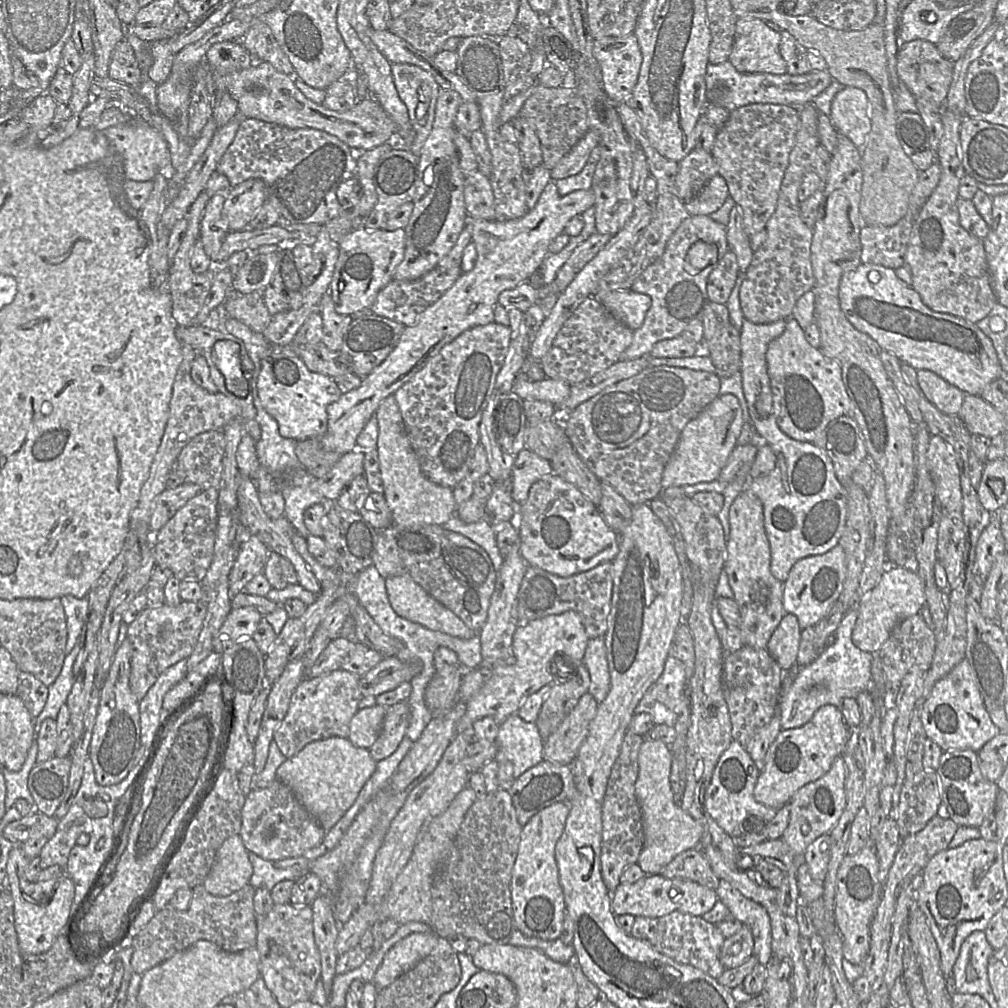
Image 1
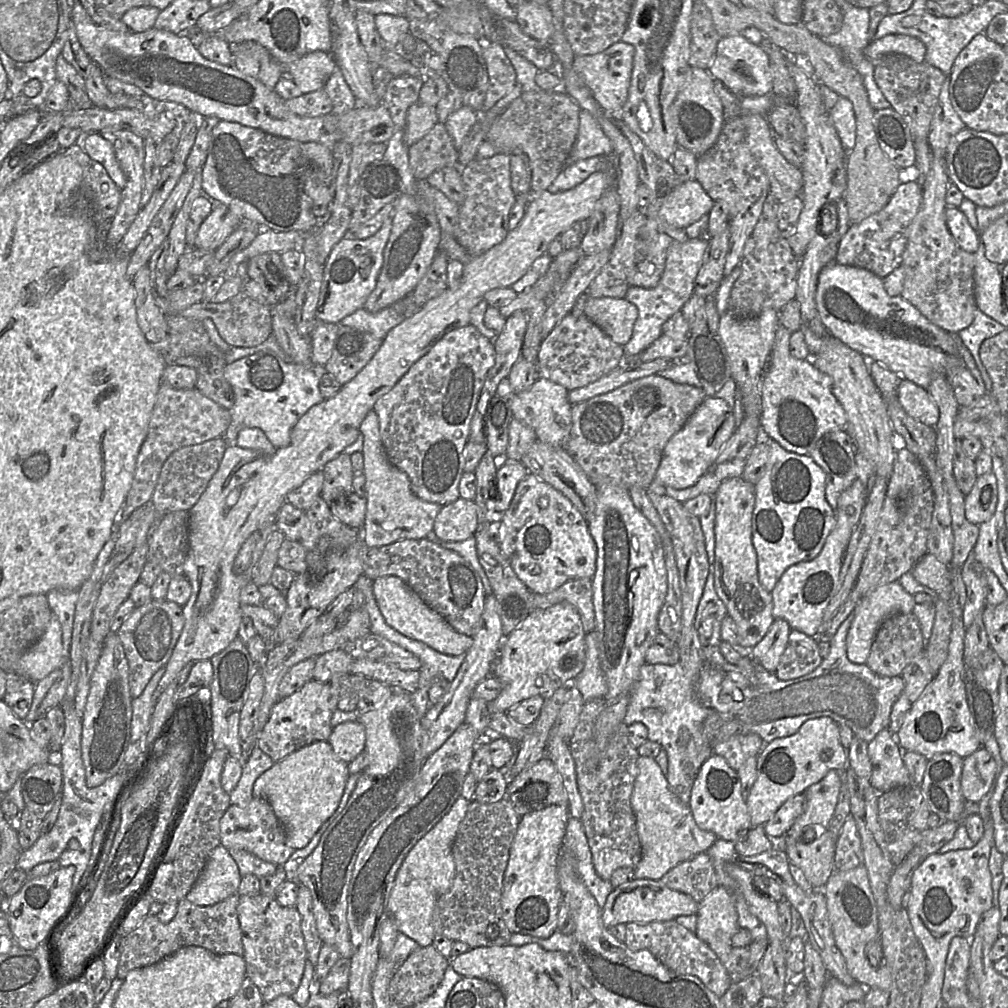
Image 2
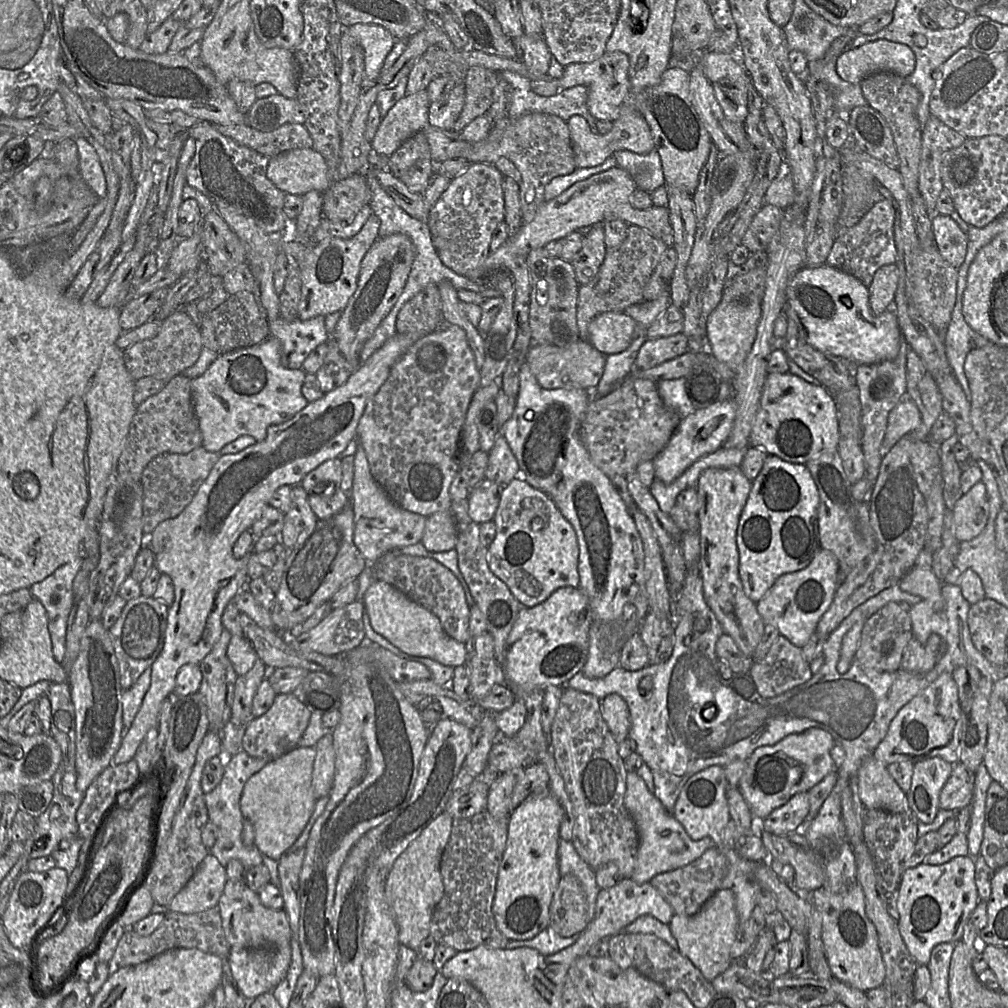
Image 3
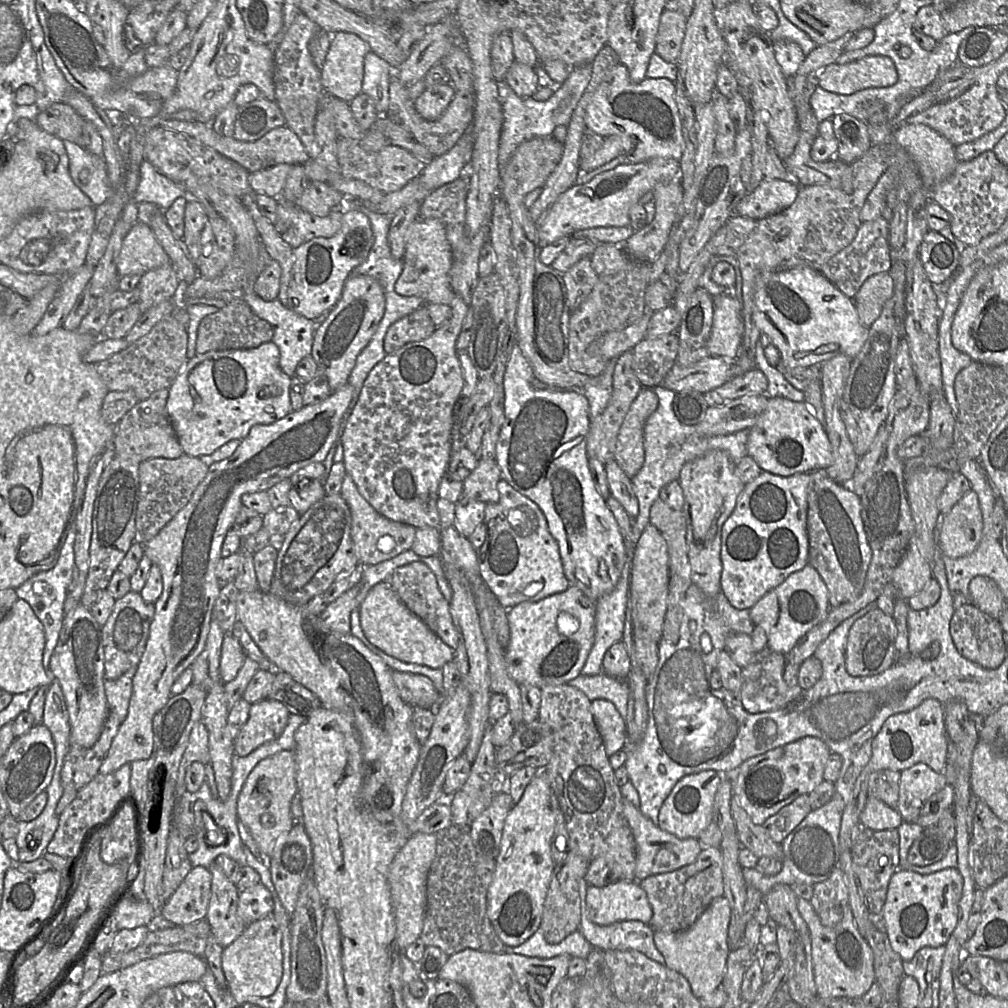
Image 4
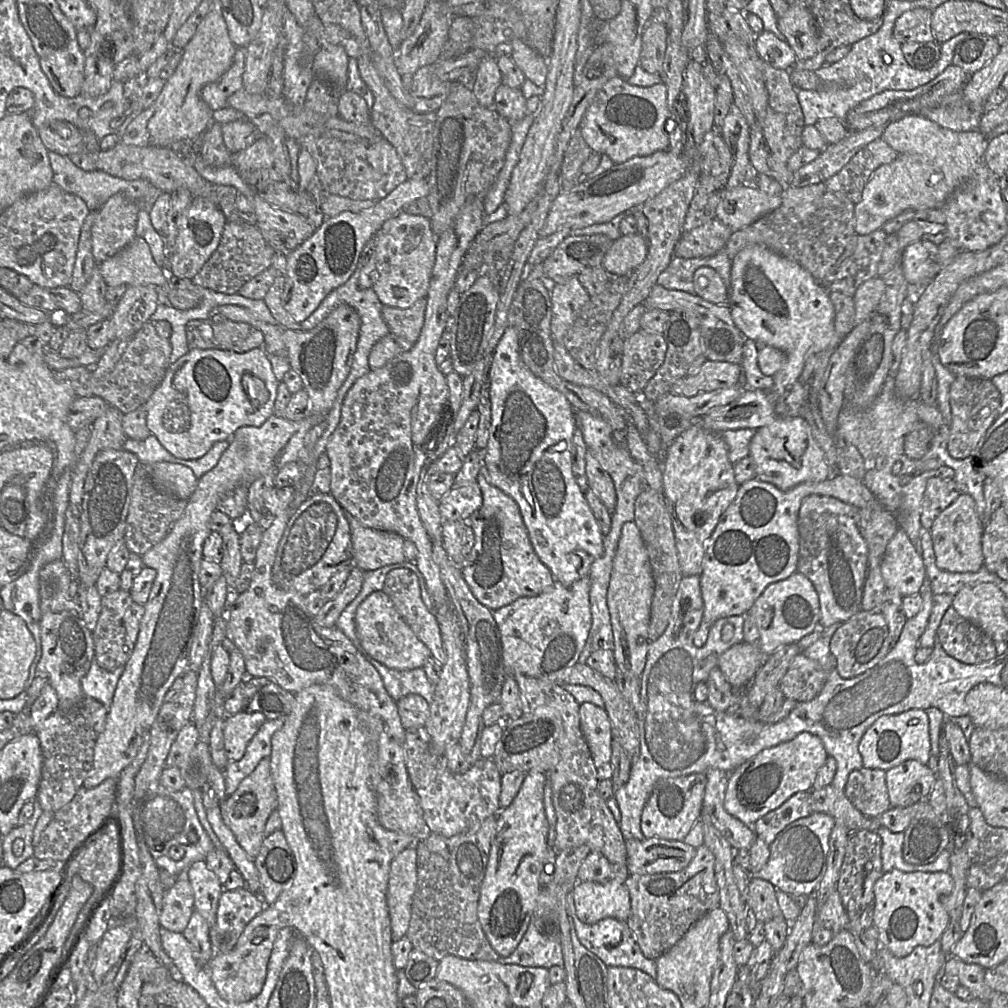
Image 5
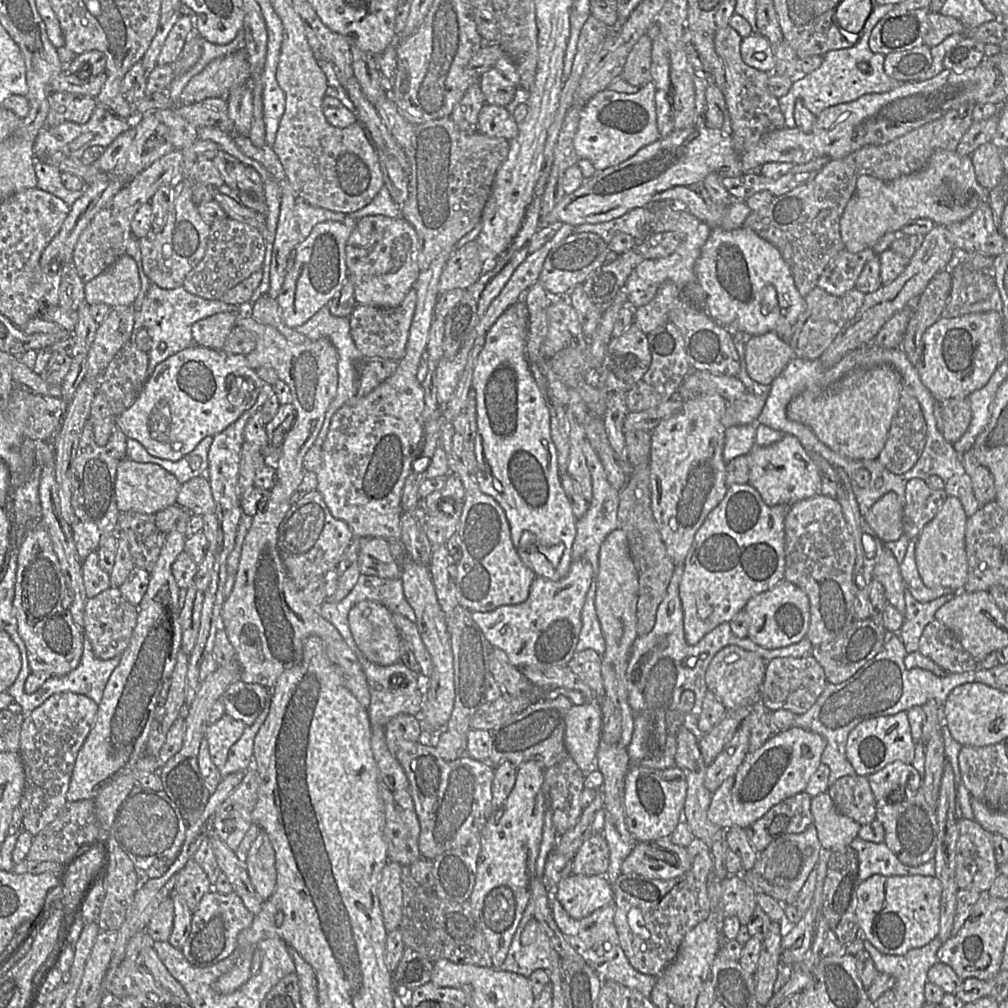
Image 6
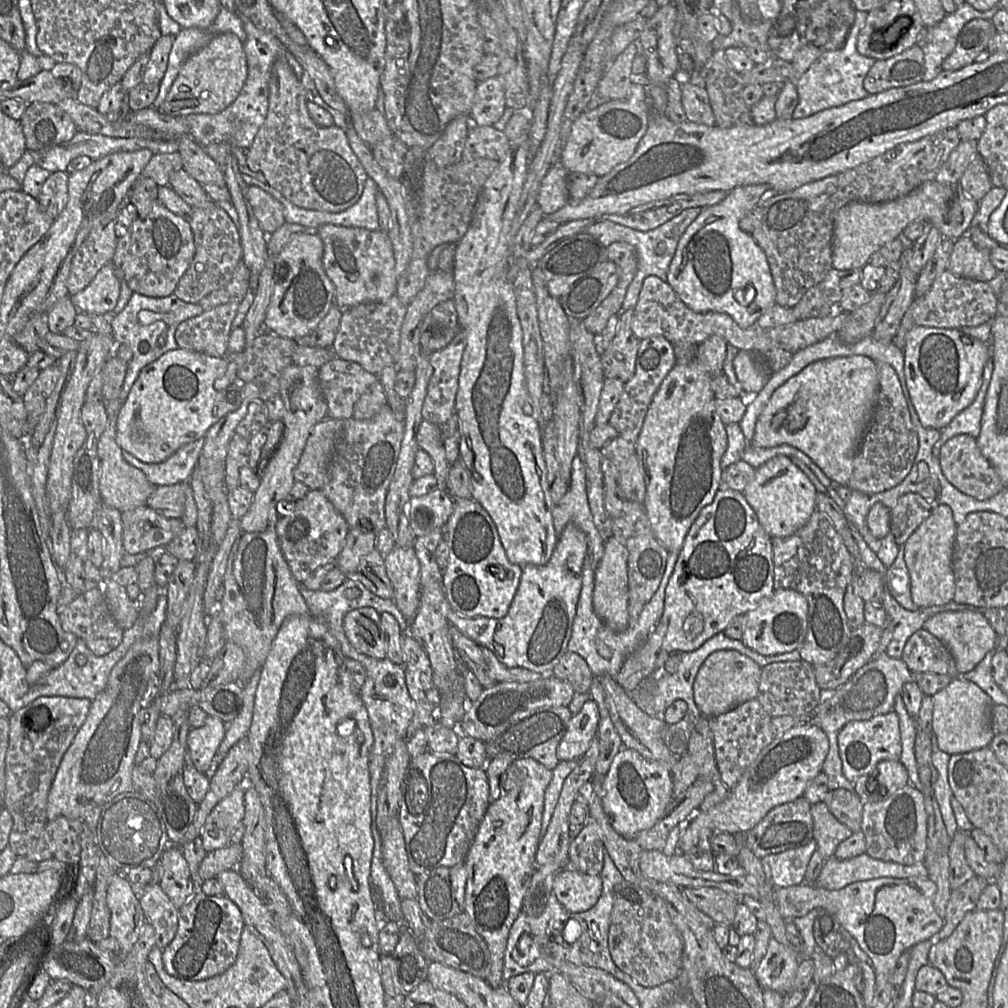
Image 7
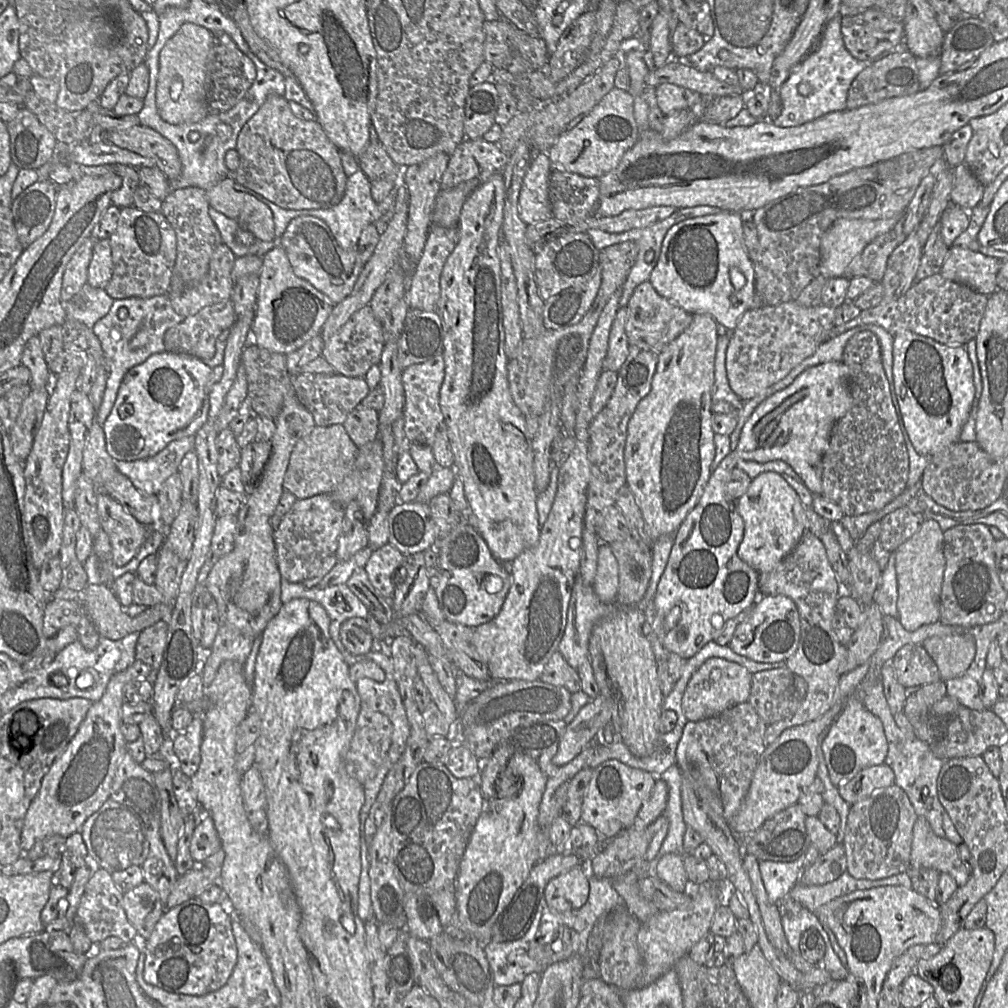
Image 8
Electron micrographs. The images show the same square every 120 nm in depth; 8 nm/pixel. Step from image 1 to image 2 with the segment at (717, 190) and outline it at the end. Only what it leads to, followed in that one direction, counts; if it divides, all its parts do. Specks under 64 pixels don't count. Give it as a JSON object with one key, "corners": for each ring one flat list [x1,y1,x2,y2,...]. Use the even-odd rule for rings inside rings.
{"corners":[[697,180,687,181,672,191,657,217,669,226,685,229,707,215,714,203]]}

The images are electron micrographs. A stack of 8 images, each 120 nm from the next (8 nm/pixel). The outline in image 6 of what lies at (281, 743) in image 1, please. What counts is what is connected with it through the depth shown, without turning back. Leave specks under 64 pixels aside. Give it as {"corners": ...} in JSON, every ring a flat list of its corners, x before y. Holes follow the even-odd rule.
{"corners":[[226,714,207,727,204,739,207,740,211,760,218,768,225,765,231,746,242,736,246,727,241,720]]}

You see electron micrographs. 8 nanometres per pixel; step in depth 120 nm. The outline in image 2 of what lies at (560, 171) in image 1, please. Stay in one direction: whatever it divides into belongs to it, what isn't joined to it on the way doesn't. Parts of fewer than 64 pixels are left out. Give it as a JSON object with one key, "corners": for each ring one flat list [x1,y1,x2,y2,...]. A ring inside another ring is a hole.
{"corners":[[581,110,579,128,569,157,569,164,598,156,608,158,613,155,613,145,596,118,588,111]]}

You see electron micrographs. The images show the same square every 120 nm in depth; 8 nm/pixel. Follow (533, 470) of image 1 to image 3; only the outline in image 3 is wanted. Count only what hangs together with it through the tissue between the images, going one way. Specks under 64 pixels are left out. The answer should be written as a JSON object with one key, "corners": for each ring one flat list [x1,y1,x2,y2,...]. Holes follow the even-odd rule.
{"corners":[[484,479,470,490,467,511,472,521,483,524,493,520,505,486]]}

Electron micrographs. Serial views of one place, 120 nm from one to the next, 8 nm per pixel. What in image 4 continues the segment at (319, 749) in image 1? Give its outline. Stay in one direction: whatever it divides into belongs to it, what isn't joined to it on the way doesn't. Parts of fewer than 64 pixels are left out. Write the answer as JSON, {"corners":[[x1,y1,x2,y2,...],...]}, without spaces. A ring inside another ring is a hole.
{"corners":[[282,751,260,761,248,775,237,798,237,817,259,852,270,856,277,839,294,826,291,802,297,795,294,751]]}

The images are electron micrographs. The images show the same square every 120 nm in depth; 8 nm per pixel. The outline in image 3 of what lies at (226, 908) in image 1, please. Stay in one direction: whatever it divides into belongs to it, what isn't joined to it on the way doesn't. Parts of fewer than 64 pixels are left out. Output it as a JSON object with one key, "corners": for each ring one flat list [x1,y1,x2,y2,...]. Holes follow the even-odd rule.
{"corners":[[215,906,193,914,168,911,160,926,147,936,139,935,128,928,119,940,113,957,107,963,108,971,110,975,114,974,121,968,146,962,171,949,198,949,220,958,228,958,231,945,225,937,219,908]]}

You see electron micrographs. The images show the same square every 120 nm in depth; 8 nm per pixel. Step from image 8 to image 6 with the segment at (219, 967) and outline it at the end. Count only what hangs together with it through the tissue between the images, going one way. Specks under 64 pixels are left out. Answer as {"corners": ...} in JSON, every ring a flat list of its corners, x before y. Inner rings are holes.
{"corners":[[212,890,202,897,198,908,192,913,190,933,180,950,188,962,195,967,213,966,234,952,238,934,249,927,254,918,255,915,245,907,242,899,236,893,220,894]]}

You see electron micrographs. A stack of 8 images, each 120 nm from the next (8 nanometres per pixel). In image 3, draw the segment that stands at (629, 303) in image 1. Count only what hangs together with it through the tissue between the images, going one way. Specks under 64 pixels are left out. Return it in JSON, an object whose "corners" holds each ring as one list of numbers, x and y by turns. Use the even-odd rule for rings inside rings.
{"corners":[[604,312,587,328,587,340,606,356,623,352,634,339,635,320,625,312]]}

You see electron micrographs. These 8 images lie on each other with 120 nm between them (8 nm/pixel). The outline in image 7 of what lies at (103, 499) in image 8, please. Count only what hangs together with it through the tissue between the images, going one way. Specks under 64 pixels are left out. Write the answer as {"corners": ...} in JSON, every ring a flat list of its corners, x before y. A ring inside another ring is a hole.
{"corners":[[141,506,121,512,125,554,140,554,163,548,185,528,180,518,168,518,156,510]]}

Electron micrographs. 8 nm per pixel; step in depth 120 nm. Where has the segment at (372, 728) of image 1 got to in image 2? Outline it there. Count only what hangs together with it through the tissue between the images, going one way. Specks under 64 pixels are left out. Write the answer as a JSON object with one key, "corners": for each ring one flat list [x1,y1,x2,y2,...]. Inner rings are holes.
{"corners":[[358,720,344,722,333,728,327,741,336,756,349,764,365,748,365,728]]}

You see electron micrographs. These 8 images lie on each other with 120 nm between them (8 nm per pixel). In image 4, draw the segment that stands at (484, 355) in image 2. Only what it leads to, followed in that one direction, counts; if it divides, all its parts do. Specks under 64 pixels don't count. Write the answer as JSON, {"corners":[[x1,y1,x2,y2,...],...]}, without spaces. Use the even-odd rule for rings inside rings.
{"corners":[[455,297,449,304,452,308,450,318,427,338,408,343,395,352,386,355,367,375,362,387,358,390,357,399,350,411,348,418,339,437,339,445,343,449,343,460,346,475,353,479,359,493,364,499,381,515,393,521,406,523,417,529,424,527,440,528,440,518,437,509,439,499,438,488,442,477,447,473,447,466,452,452,452,428,454,423,454,407,459,398,464,385,461,363,456,350,457,338,462,329,463,320,468,311,469,300]]}

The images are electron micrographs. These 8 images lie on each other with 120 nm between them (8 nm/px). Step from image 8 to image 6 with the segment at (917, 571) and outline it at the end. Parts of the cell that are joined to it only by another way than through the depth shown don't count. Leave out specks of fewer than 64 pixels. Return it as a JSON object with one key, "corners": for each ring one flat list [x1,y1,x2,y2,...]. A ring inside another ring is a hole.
{"corners":[[948,496,935,517,921,530,915,542,915,561,919,575,929,588,948,587,962,591,967,581,968,562,965,551,965,531,968,517,961,501]]}

